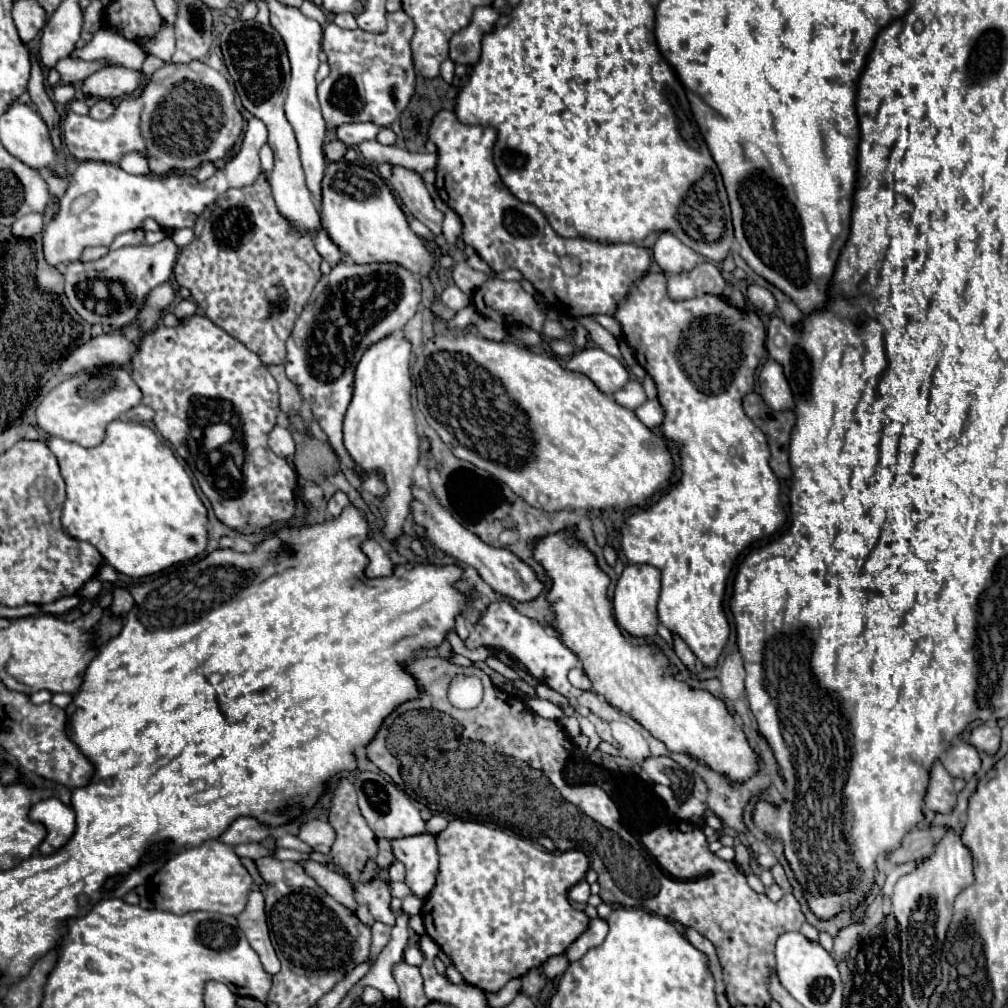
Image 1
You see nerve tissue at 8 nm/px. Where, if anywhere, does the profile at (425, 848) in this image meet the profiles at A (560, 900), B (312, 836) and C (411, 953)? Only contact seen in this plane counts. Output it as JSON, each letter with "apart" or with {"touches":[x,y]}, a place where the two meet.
{"A":{"touches":[437,868]},"B":"apart","C":"apart"}

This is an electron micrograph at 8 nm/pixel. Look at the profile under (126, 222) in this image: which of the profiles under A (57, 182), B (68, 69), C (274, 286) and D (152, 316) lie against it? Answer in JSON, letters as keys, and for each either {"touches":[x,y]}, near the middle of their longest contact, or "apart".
{"A":{"touches":[67,187]},"B":"apart","C":{"touches":[223,194]},"D":"apart"}

